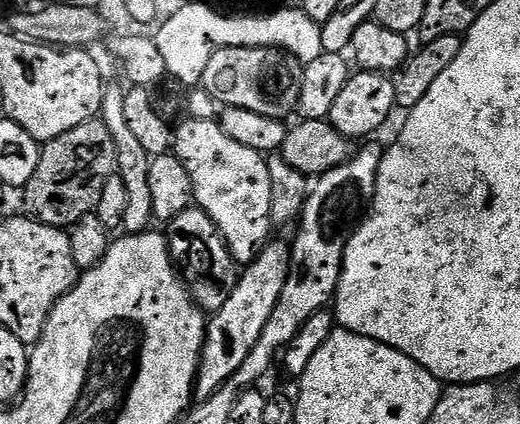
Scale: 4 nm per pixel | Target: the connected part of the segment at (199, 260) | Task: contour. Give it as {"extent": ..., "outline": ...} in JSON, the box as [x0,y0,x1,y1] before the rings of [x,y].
{"extent":[166,205,238,313],"outline":[[[193,205],[178,213],[178,217],[174,217],[167,227],[166,238],[172,261],[176,264],[193,303],[205,313],[220,311],[234,289],[238,267],[233,263],[232,255],[214,221],[201,207]]]}

